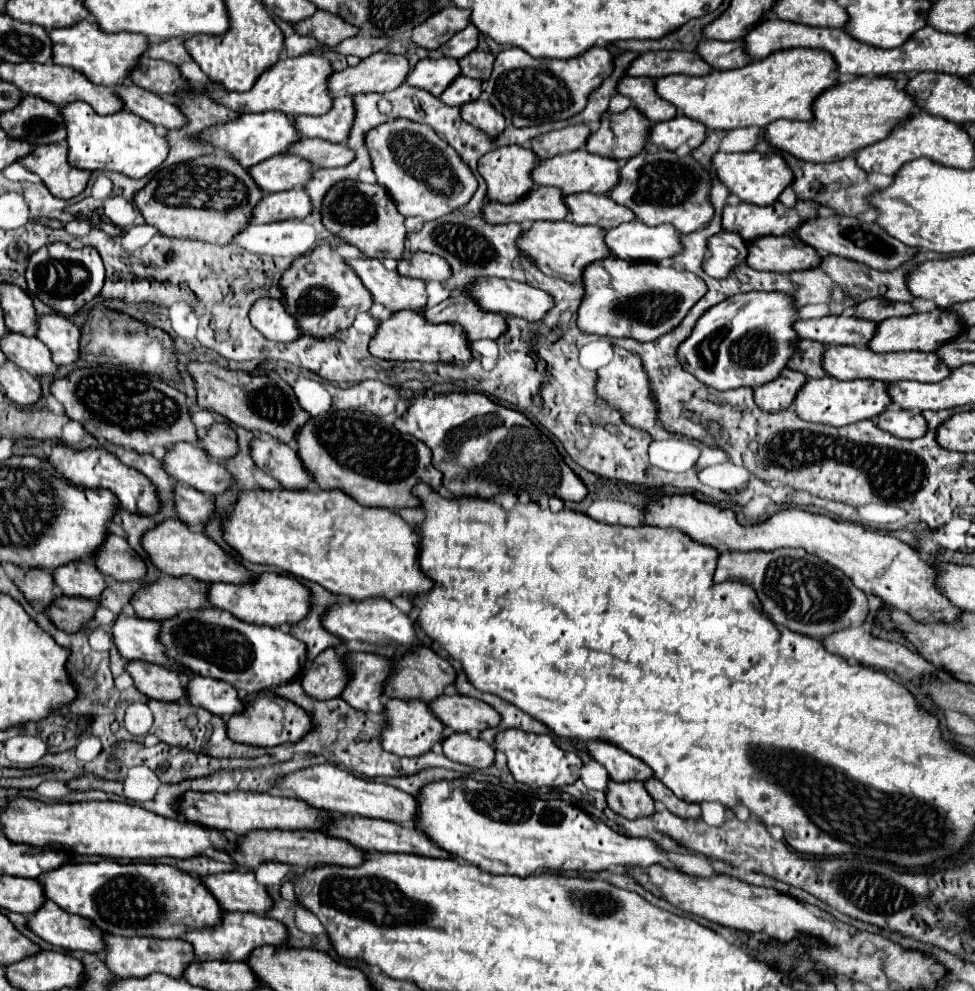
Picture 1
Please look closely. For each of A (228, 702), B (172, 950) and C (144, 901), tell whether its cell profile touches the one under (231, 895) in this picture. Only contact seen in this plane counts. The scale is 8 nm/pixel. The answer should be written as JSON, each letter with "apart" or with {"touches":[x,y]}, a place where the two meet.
{"A":"apart","B":"apart","C":{"touches":[209,892]}}

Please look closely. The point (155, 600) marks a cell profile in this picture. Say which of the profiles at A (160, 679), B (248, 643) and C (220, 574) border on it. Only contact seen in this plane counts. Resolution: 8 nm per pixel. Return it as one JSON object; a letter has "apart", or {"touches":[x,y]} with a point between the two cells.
{"A":"apart","B":{"touches":[184,610]},"C":{"touches":[186,575]}}

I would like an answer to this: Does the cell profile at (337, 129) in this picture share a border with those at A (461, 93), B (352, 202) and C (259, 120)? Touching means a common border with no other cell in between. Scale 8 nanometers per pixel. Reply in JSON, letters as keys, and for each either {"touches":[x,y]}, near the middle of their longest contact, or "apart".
{"A":"apart","B":"apart","C":{"touches":[296,127]}}

